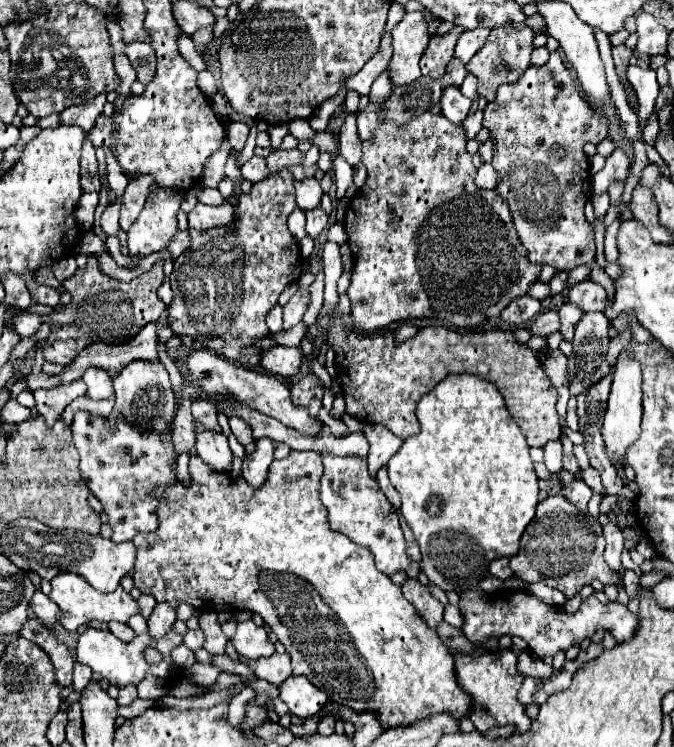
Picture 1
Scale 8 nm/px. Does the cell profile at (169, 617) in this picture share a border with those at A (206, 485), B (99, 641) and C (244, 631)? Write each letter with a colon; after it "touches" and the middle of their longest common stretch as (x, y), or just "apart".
A: touches (168, 602)
B: touches (158, 637)
C: apart

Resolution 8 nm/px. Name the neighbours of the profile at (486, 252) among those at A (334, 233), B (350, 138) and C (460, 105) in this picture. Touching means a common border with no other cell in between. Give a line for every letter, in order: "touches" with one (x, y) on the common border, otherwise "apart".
A: touches (345, 231)
B: touches (361, 151)
C: touches (449, 119)

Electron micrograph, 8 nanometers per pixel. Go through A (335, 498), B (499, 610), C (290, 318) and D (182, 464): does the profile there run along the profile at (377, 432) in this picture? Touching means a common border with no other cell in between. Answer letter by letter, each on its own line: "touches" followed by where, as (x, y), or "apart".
A: touches (368, 469)
B: apart
C: apart
D: apart

